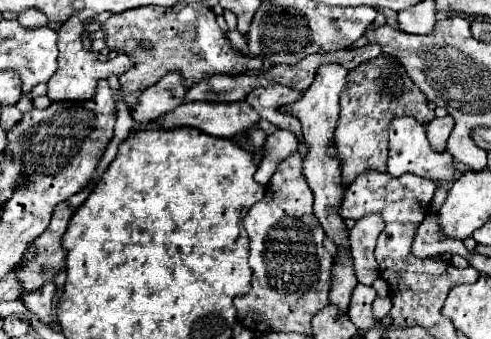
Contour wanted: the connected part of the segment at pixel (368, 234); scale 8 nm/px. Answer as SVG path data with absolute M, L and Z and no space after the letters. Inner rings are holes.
M368 214L356 220L356 226L350 230L350 254L354 258L354 272L360 284L370 286L380 276L374 248L382 230L384 220L380 214Z

